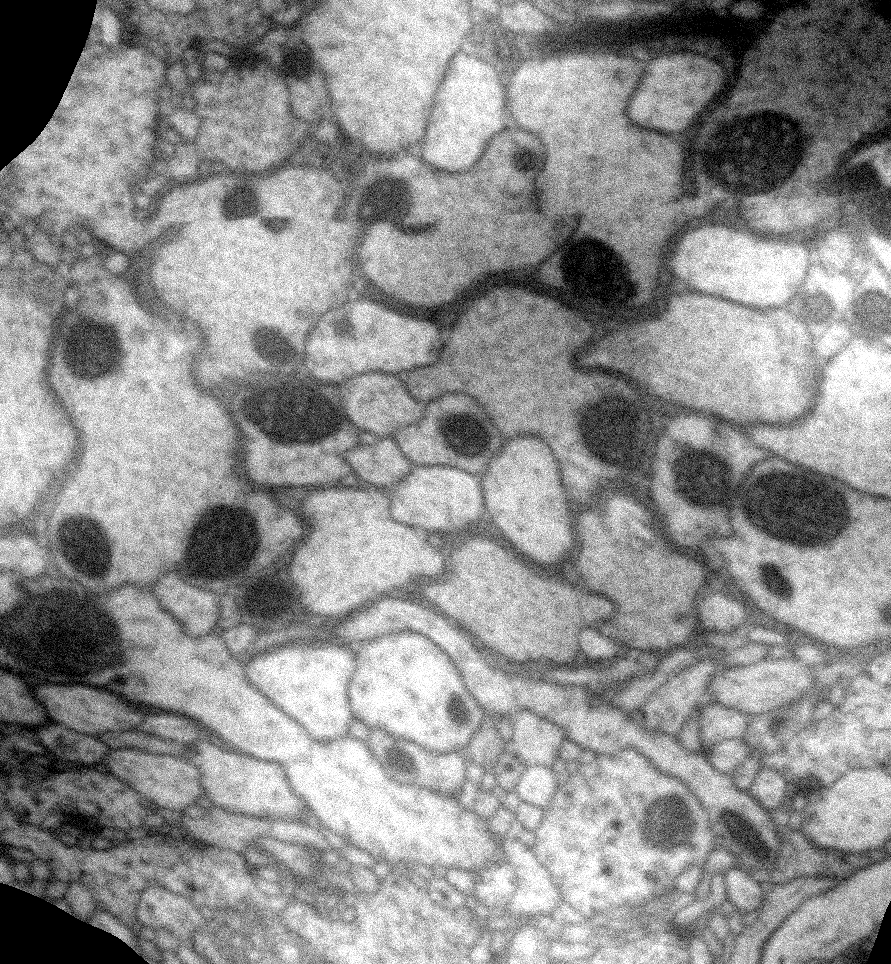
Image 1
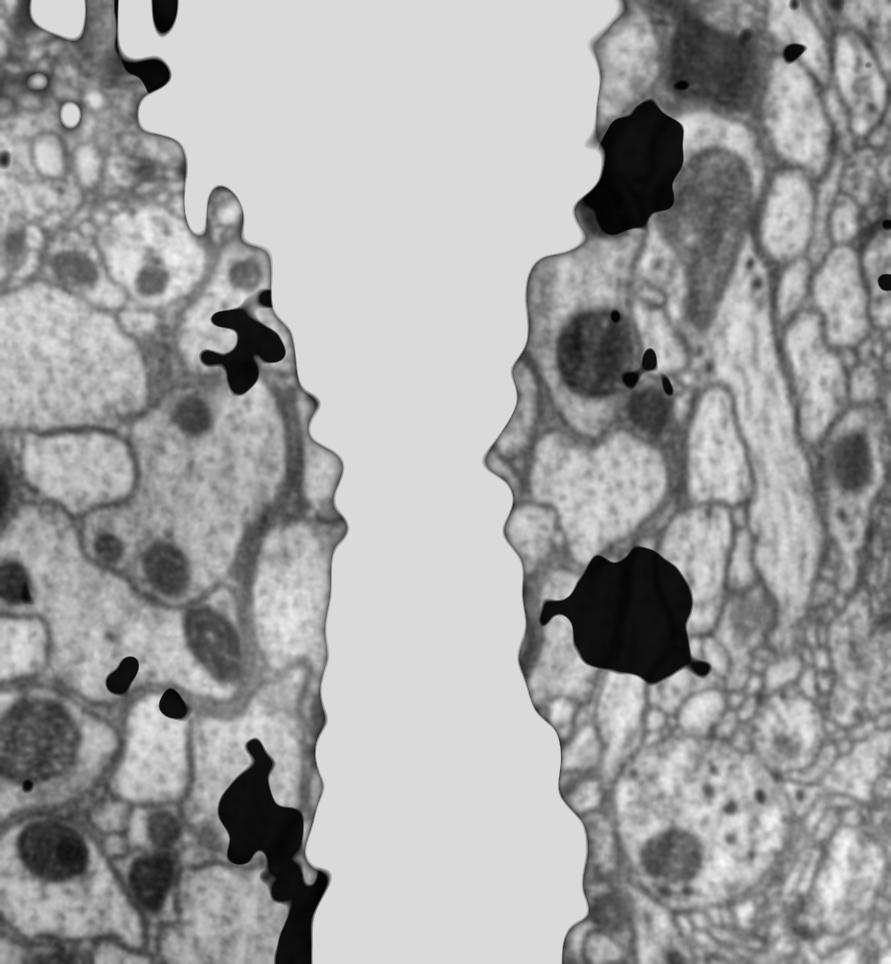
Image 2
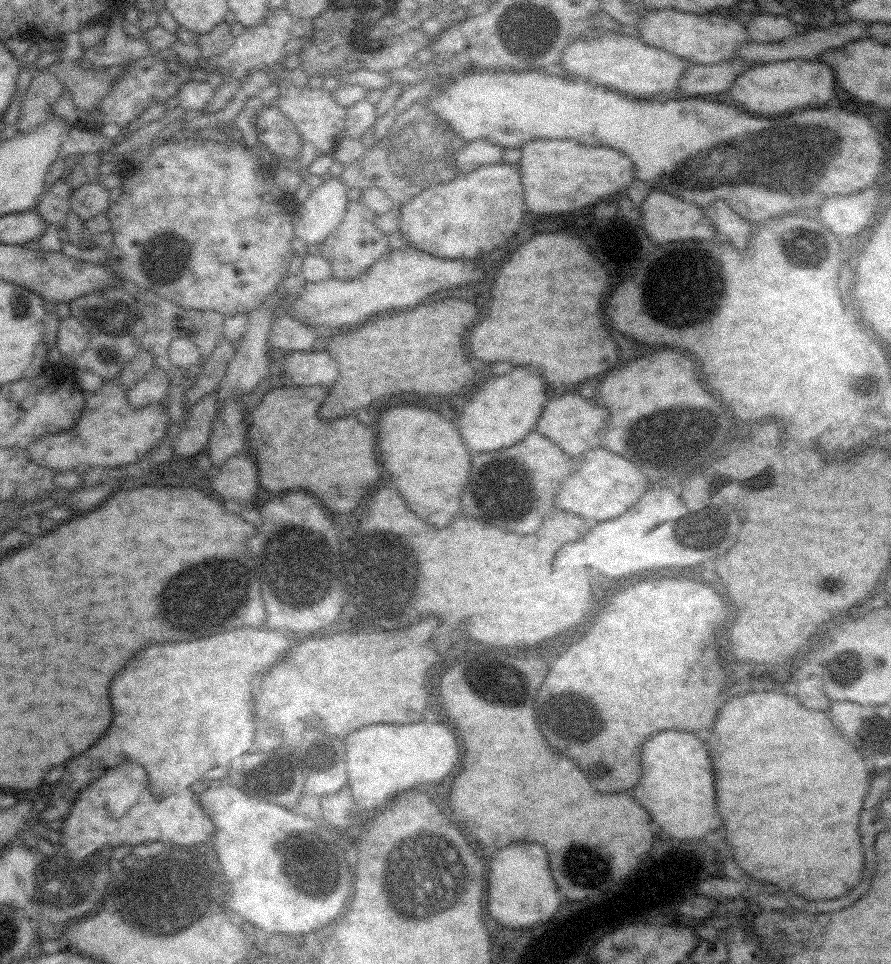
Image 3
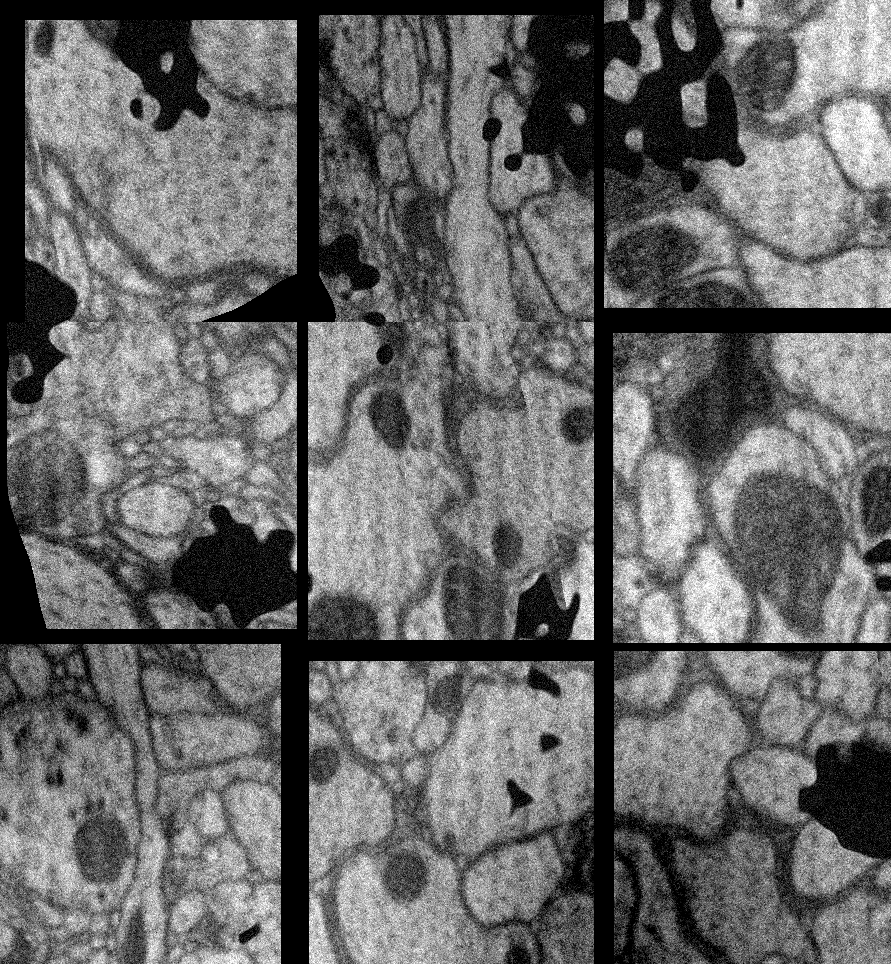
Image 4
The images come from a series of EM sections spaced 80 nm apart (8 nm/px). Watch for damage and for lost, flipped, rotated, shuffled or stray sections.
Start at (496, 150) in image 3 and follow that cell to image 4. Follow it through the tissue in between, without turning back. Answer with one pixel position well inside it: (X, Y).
(525, 280)

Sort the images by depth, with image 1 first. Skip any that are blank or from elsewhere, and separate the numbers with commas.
1, 4, 2, 3

